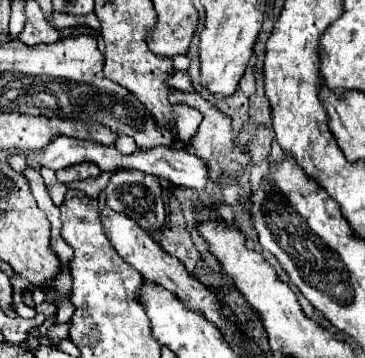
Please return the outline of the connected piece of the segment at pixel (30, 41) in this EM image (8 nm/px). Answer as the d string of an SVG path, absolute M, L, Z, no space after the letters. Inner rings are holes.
M24 1L26 9L26 23L20 33L20 41L26 45L40 45L40 43L56 43L60 33L44 19L40 5L36 1Z

